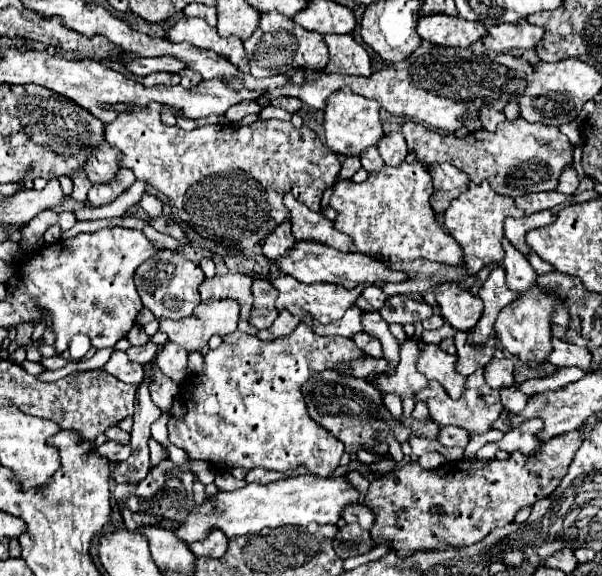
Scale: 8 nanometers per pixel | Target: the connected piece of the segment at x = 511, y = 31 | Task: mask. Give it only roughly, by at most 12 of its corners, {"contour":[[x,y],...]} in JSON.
{"contour":[[529,21],[489,27],[489,51],[537,47],[543,29]]}

